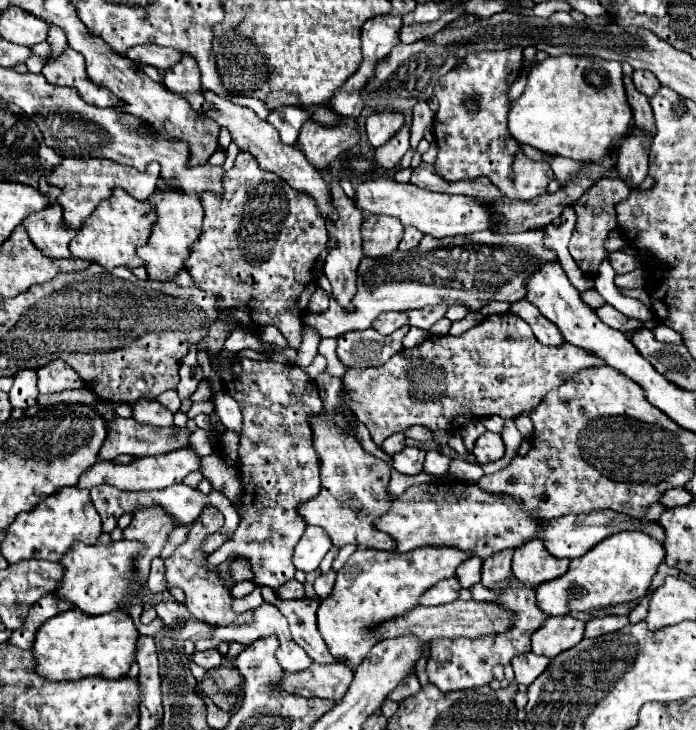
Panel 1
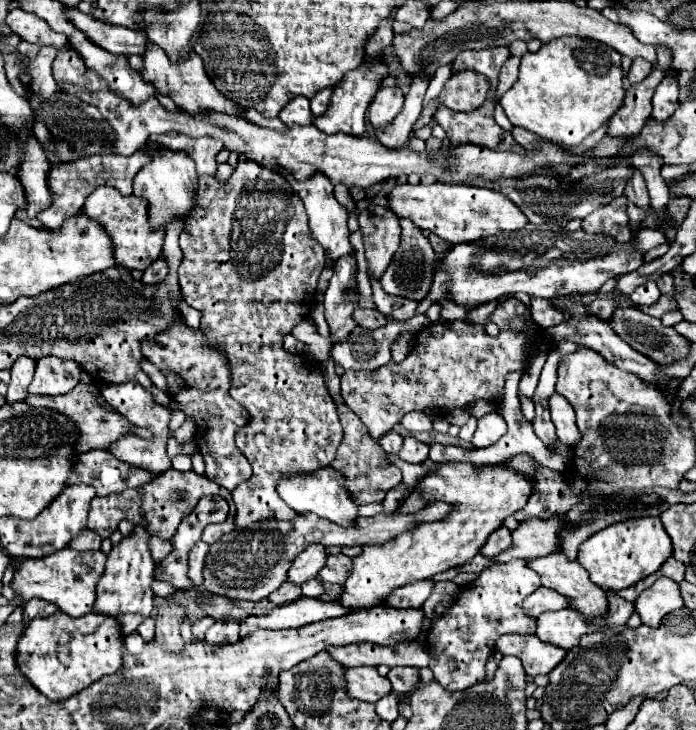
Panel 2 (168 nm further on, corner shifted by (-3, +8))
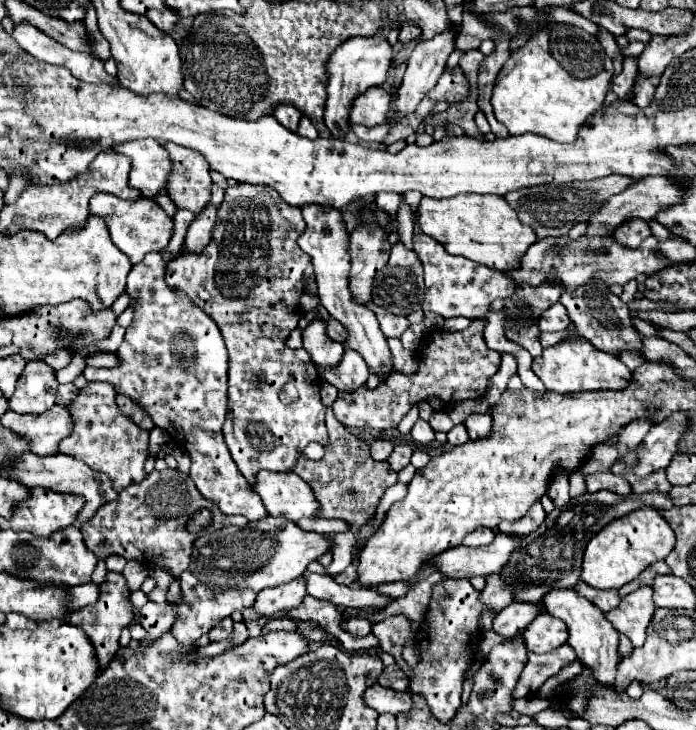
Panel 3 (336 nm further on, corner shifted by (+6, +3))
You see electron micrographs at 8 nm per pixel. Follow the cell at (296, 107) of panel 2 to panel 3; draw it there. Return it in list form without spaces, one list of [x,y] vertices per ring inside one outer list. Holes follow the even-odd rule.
[[[284,103],[284,105],[278,105],[278,107],[276,107],[274,117],[276,117],[276,121],[282,121],[282,125],[286,125],[286,129],[296,131],[302,113],[300,113],[294,105],[286,105],[286,103]]]

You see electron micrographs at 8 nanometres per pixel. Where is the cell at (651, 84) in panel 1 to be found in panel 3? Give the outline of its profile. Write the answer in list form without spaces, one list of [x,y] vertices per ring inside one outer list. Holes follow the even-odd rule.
[[[626,57],[624,59],[624,67],[618,75],[614,75],[612,79],[612,91],[616,93],[618,99],[624,99],[630,89],[634,87],[634,79],[636,79],[636,73],[638,73],[638,65],[636,65],[636,59],[632,57]]]

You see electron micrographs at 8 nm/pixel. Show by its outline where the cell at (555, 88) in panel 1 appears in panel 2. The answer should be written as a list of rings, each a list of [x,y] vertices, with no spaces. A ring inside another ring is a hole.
[[[559,38],[543,44],[539,52],[527,52],[521,58],[519,78],[503,94],[501,106],[515,126],[573,148],[609,122],[621,108],[623,98],[625,88],[619,52],[595,40]]]

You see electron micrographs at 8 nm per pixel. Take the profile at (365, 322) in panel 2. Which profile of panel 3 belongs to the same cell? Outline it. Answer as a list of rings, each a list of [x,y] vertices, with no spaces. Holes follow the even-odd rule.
[[[326,319],[326,335],[332,339],[332,341],[344,341],[344,337],[346,337],[346,333],[344,333],[344,327],[338,323],[338,321],[334,321],[334,319]]]

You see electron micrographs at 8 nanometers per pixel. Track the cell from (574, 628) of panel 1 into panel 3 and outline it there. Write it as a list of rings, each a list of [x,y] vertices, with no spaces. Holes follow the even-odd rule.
[[[544,611],[524,629],[524,639],[526,639],[528,651],[546,653],[546,651],[552,651],[566,643],[568,629],[566,629],[564,621],[552,617],[550,613]]]

